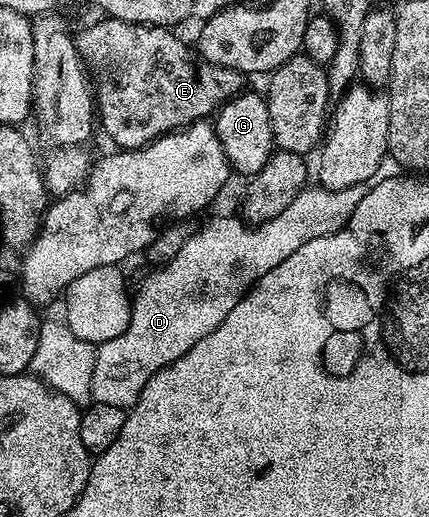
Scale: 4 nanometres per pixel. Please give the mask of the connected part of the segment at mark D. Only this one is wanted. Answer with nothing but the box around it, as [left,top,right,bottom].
[91,183,366,410]

